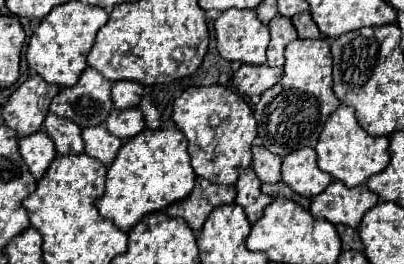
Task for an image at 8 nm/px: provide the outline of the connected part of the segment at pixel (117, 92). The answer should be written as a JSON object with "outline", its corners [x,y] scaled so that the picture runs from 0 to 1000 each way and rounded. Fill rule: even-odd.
{"outline":[[[282,307],[277,314],[277,383],[282,405],[312,413],[312,405],[337,405],[351,375],[356,322],[342,322],[332,307]]]}

